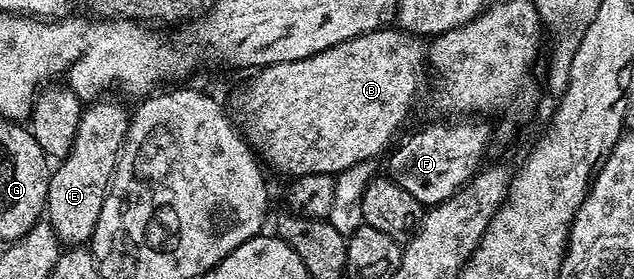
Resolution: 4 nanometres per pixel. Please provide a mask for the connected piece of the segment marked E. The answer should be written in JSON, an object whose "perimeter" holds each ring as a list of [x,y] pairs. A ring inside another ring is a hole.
{"perimeter":[[[113,97],[98,98],[82,110],[73,147],[52,168],[49,177],[45,202],[47,221],[65,245],[85,245],[92,240],[99,213],[103,213],[103,201],[109,195],[109,182],[121,157],[121,146],[125,144],[130,108],[109,98]]]}

